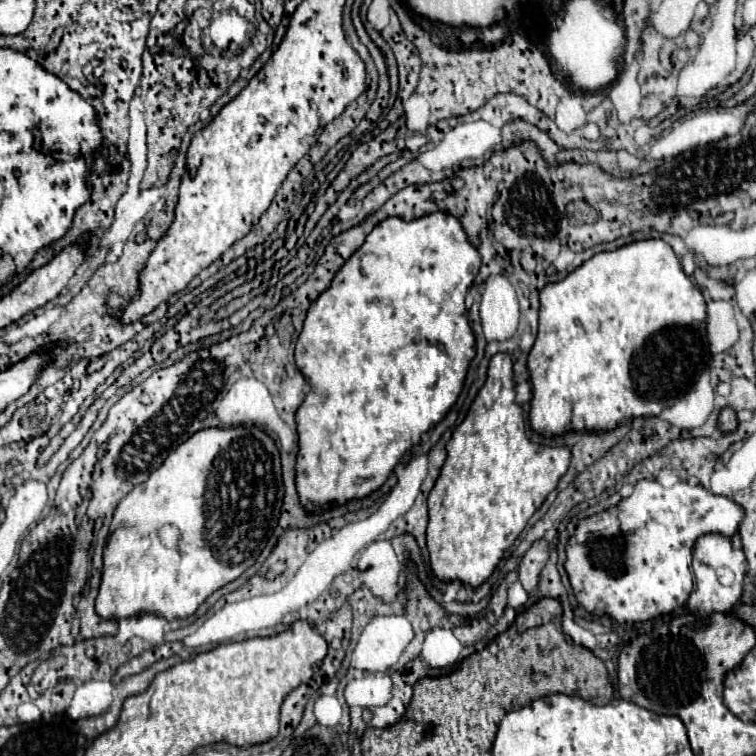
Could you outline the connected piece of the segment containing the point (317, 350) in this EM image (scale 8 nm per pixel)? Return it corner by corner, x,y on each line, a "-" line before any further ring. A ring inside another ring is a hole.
430,213
414,221
404,221
398,217
388,217
382,223
378,223
372,233
366,237
364,245
344,263
344,267
336,273
330,289
326,289
316,305
308,309
304,329
296,341
296,365
302,371
302,375
310,383
310,393
302,401
302,405
296,411
296,429
298,429
298,455
296,455
296,489
300,503
308,513
322,513
330,503
344,505
352,499
362,499
374,493
384,485
388,475
394,471
398,461
412,449
412,445
420,443
420,437
436,423
444,419
444,415
450,411
450,407
456,403
456,397
462,389
468,363
472,361
476,347
474,347
474,335
468,325
464,297
478,275
480,269
480,255
476,247
468,241
468,235
464,233
460,221
452,217
450,213

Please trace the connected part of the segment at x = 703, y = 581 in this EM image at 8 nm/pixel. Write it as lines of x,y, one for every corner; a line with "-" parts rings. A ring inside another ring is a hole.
704,535
696,541
694,547
694,575
696,575
696,589
690,593
686,601
686,611
690,615
706,615
712,613
728,613
742,597
742,581
746,575
746,555
742,549
734,549
732,541
724,535

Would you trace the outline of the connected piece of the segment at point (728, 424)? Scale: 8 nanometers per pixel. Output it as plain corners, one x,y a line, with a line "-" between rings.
726,407
720,411
720,417
718,417
718,427
722,433
734,433
736,427
738,427
738,419
736,419
736,411

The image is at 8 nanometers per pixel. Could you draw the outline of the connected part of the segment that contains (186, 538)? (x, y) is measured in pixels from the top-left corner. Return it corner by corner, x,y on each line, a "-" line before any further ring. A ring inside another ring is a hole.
240,425
240,427
228,427
228,429
202,429
198,433
194,433
188,441
184,441
182,445
178,445
164,461
164,465
160,469
156,469
148,481
138,487
134,487
116,507
114,511
114,519
110,523
110,537
108,543
104,547
104,567
102,567
102,583
100,583
100,593
96,597
96,613
102,619
126,619
126,617
138,617
144,613
152,613
152,615
160,615
166,617
168,621
172,619
184,619
196,613
196,609
220,587
224,587
226,583
234,581
236,577
240,577
250,565
254,565
254,561
258,559
258,555
262,553
262,549
266,547
268,539
260,539
260,533
268,533
272,535
274,527
278,525
278,517
280,517
280,507
282,507
282,497
284,497
284,485
282,485
282,473
280,473
280,453
274,445
274,441
258,427
248,427
248,425
-
162,525
176,525
182,531
182,541
178,545
178,549
166,549
160,541
158,541
158,527

